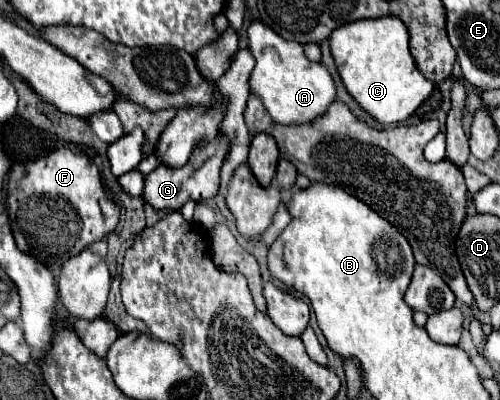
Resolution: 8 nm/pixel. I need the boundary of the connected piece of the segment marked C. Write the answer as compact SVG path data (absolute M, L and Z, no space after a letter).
M397 17L363 19L341 25L331 33L329 47L347 93L381 125L405 121L433 91L433 83L425 79L413 63L407 27Z

